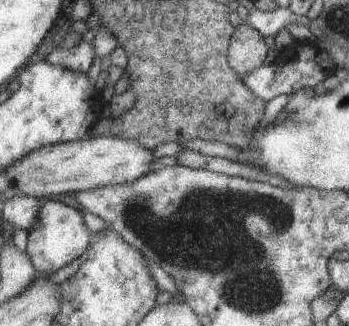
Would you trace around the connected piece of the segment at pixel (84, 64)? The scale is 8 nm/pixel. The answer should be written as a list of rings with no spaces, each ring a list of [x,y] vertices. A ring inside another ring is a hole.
[[[80,41],[77,46],[72,46],[72,48],[57,46],[46,59],[60,67],[87,73],[95,56],[92,42]]]

